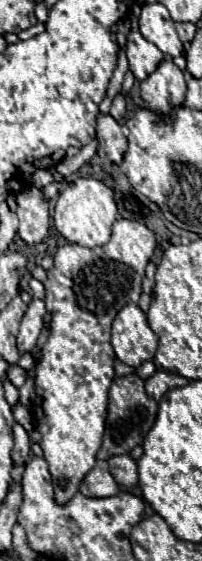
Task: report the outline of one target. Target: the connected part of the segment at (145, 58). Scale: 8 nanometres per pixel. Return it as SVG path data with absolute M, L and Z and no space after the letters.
M135 19L131 21L131 33L127 35L125 53L127 53L129 69L141 81L151 71L155 71L155 67L163 61L163 53L153 43L149 43L147 39L143 39L143 35L139 33L139 27L137 27L137 21Z

